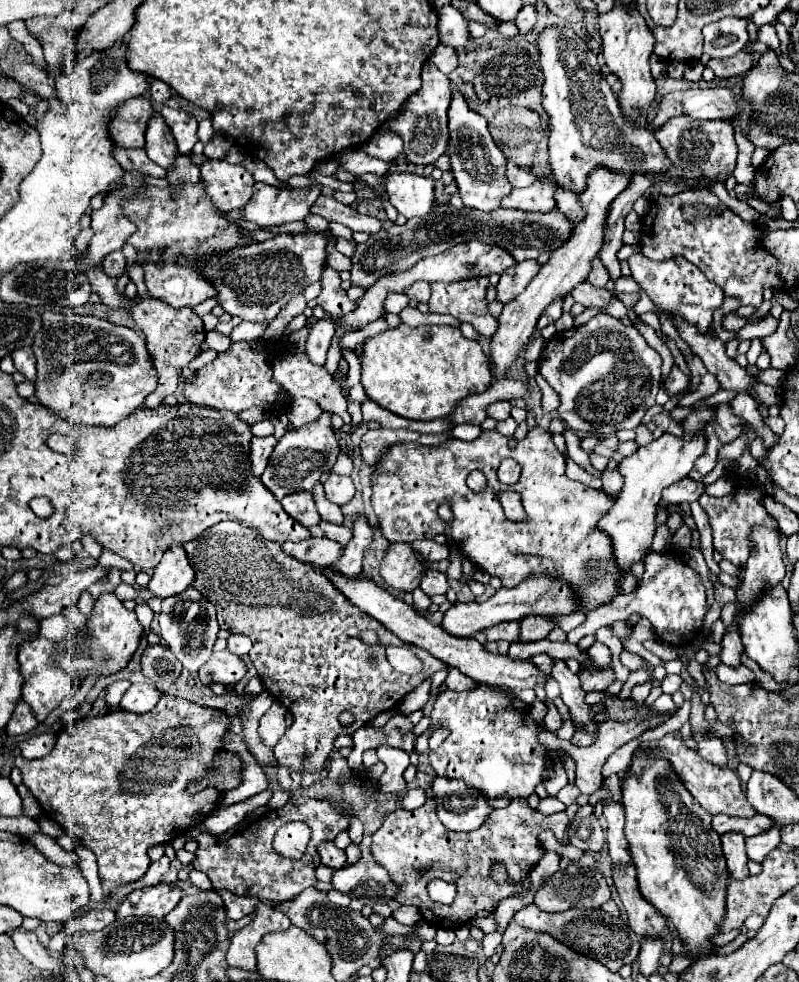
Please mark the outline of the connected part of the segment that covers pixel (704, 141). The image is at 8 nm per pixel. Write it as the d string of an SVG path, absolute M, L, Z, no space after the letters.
M671 117L659 131L655 131L657 141L667 151L667 157L673 165L683 169L699 169L705 173L705 179L733 173L737 159L737 143L733 137L733 123L729 119L699 121L693 117Z

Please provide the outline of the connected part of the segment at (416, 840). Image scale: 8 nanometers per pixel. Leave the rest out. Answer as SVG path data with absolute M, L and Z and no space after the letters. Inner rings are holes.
M517 797L515 801L511 801L505 809L493 809L493 813L485 819L485 823L475 829L475 831L469 831L469 833L457 833L457 831L449 831L443 827L443 823L439 821L439 817L435 815L435 799L427 799L425 805L421 805L419 809L413 809L413 811L405 811L405 809L399 809L391 815L385 817L383 825L379 831L373 833L373 843L371 843L371 851L375 855L375 859L385 867L389 869L389 875L393 881L397 883L403 883L401 887L401 893L397 895L397 901L401 905L415 905L423 919L427 923L431 923L435 929L451 929L453 923L467 923L469 919L477 917L481 911L487 911L487 913L493 913L495 905L503 899L503 897L509 897L517 887L515 883L519 883L529 871L531 867L543 857L543 847L539 845L539 839L537 835L545 829L553 829L553 833L557 835L559 841L563 841L563 835L565 835L565 827L567 827L567 815L565 813L555 813L555 815L541 815L539 811L531 809L527 805L525 799ZM415 863L431 863L431 871L427 871L425 875L417 875L413 865ZM493 863L505 863L507 871L509 871L509 883L495 883L495 879L491 877L491 865ZM433 877L439 877L447 883L453 883L457 887L457 895L455 895L455 901L451 905L443 905L443 903L433 903L429 893L427 893L427 883L433 879Z

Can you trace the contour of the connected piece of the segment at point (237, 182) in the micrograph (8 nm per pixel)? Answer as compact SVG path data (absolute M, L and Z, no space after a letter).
M207 161L201 165L201 179L205 183L207 197L221 211L237 211L253 195L255 179L243 165L231 165L227 161Z

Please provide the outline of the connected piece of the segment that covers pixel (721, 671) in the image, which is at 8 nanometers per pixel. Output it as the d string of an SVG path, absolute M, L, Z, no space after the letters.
M720 663L715 671L718 679L728 685L751 683L755 679L754 673L744 665L740 666L739 669L734 669Z

